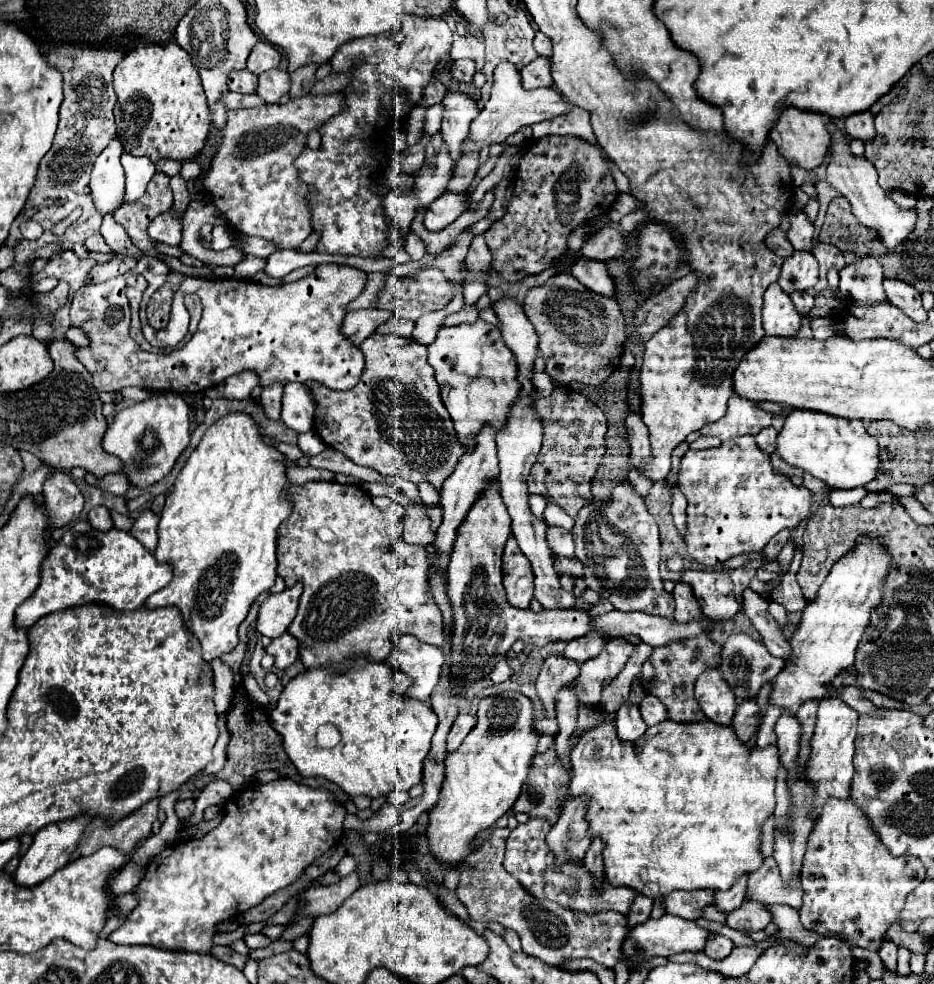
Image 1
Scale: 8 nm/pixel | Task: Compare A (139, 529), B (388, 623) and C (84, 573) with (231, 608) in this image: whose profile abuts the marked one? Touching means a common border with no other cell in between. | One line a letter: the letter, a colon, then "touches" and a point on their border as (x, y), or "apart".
A: touches (157, 533)
B: touches (279, 525)
C: touches (166, 584)

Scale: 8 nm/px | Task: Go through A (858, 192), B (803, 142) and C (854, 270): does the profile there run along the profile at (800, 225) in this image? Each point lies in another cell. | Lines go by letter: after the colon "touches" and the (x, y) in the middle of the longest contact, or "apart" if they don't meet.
A: apart
B: apart
C: apart

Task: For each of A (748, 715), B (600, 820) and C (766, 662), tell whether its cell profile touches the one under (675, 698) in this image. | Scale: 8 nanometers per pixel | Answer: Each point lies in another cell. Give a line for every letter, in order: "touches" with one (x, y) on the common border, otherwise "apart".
A: apart
B: touches (686, 722)
C: touches (720, 656)

